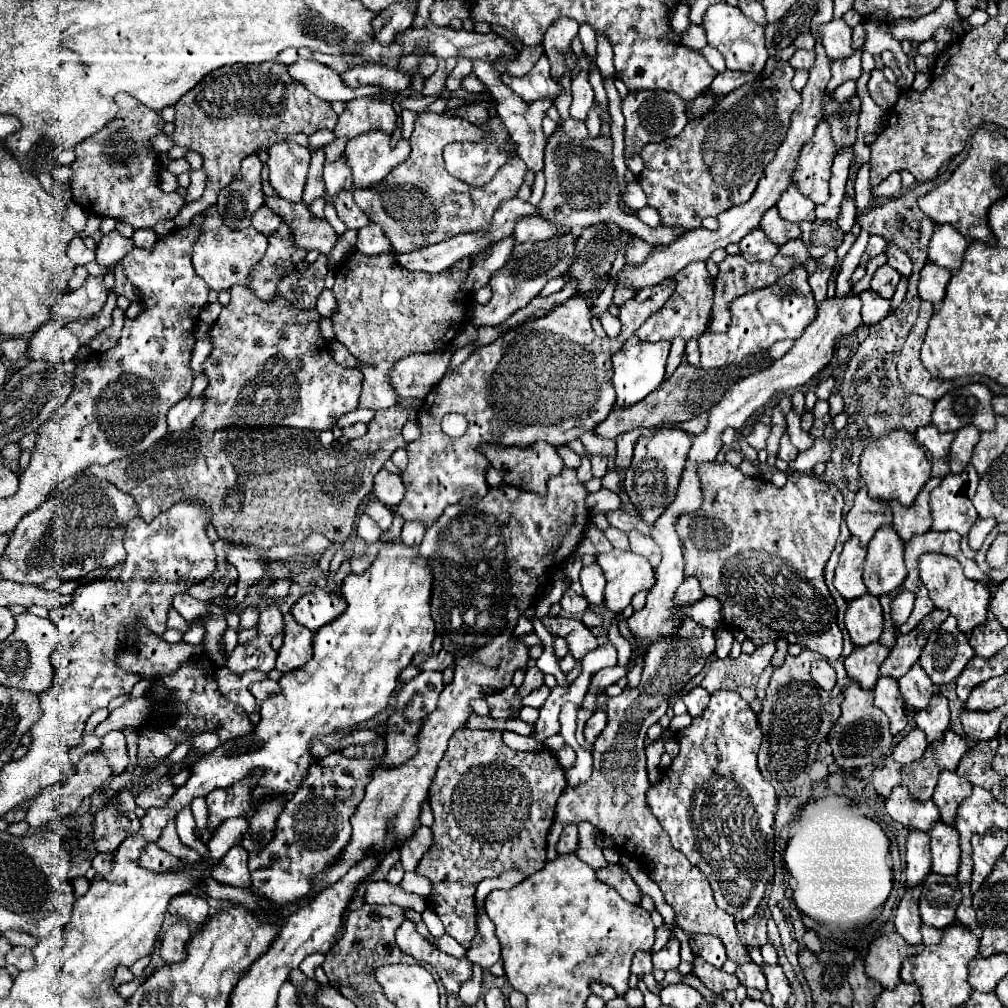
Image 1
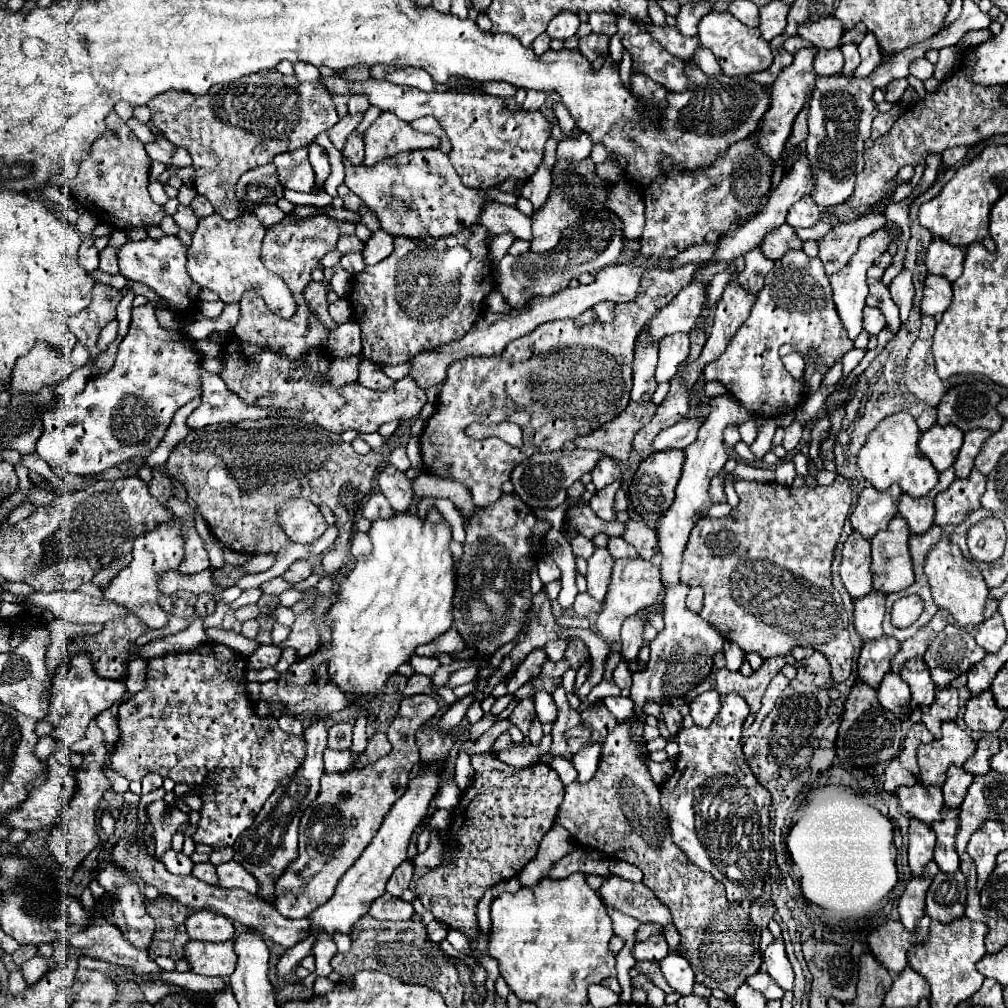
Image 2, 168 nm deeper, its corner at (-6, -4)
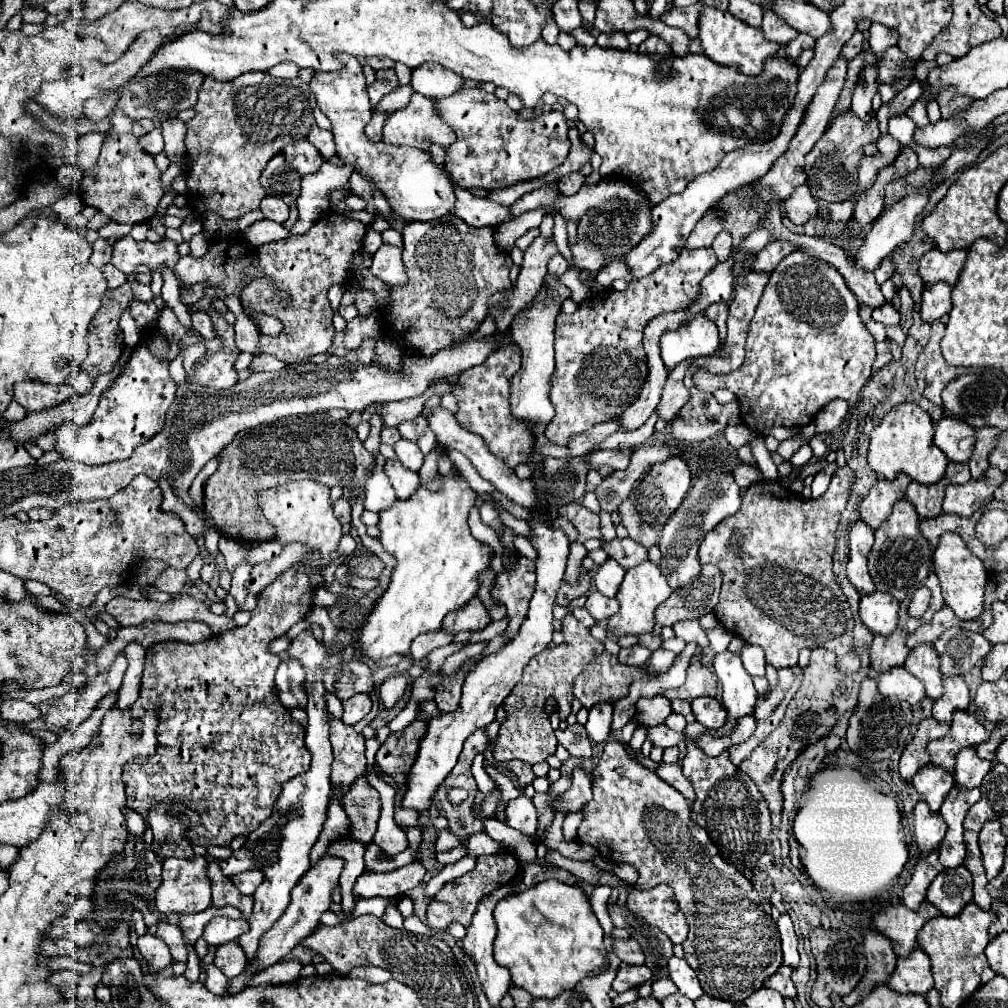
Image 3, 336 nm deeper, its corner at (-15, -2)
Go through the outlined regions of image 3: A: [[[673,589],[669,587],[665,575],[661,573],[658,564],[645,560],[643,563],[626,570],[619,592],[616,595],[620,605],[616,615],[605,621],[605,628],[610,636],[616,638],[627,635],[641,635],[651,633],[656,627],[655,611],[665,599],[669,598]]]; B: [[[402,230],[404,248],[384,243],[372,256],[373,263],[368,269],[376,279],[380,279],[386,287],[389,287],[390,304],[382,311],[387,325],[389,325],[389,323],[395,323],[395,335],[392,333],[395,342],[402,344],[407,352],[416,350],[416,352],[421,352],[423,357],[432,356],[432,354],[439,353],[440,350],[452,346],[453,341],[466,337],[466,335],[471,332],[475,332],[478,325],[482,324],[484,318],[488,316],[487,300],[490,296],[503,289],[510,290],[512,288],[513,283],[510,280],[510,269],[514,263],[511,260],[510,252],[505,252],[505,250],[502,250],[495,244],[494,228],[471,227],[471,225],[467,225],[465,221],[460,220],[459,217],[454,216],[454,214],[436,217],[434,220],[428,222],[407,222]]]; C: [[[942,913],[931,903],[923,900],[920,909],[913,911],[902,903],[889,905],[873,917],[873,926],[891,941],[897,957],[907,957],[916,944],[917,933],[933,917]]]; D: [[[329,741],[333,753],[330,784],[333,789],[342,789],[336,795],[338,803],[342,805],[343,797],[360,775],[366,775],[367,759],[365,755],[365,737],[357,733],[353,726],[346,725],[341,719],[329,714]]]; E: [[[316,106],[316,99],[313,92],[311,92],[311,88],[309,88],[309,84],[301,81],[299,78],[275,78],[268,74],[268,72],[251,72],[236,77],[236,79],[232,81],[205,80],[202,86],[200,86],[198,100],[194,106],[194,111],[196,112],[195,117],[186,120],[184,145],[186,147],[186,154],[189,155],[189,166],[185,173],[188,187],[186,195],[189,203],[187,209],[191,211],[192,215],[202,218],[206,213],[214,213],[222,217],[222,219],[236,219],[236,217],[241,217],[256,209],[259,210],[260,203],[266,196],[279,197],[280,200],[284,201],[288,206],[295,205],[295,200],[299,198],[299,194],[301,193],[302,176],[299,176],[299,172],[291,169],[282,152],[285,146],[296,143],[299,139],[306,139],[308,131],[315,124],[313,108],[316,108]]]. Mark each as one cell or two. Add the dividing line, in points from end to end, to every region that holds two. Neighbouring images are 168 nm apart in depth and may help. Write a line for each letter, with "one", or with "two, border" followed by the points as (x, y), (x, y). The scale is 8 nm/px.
A: one
B: two, border (402, 248), (401, 260), (407, 275), (407, 281), (400, 286), (389, 288)
C: one
D: one
E: two, border (281, 153), (278, 152), (264, 166), (259, 175), (259, 184), (264, 189), (266, 195)

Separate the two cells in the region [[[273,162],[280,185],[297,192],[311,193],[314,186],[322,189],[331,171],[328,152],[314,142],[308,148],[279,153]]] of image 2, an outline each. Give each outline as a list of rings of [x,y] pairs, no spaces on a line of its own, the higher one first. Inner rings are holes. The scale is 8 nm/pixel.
[[[314,142],[308,145],[307,150],[309,152],[310,163],[314,168],[315,186],[317,186],[319,189],[322,189],[324,181],[328,179],[328,175],[330,175],[331,171],[328,152]]]
[[[306,147],[279,153],[273,162],[280,185],[286,189],[311,193],[315,186],[315,173]]]

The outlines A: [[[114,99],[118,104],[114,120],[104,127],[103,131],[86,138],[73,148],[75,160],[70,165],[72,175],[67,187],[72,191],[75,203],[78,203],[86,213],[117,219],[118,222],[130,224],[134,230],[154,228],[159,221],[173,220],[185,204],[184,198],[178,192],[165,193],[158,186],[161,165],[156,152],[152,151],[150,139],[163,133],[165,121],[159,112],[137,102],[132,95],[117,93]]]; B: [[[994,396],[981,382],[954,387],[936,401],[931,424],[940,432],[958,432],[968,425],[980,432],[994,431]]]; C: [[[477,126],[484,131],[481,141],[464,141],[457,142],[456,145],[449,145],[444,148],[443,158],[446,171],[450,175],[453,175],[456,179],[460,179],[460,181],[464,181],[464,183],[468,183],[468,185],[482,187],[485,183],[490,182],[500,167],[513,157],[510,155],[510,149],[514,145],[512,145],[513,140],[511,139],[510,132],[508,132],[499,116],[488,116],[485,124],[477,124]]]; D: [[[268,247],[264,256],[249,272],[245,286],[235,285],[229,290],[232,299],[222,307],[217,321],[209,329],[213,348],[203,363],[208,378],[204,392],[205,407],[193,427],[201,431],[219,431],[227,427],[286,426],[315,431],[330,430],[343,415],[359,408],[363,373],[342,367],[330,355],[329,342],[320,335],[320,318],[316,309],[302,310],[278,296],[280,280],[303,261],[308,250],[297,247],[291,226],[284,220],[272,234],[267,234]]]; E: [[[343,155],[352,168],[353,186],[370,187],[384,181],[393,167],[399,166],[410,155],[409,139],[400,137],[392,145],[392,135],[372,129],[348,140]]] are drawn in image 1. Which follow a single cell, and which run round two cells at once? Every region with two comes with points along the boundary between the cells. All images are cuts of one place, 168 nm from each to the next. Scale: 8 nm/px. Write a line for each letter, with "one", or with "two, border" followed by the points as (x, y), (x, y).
A: one
B: one
C: one
D: two, border (244, 287), (261, 301), (273, 301), (277, 295)
E: one

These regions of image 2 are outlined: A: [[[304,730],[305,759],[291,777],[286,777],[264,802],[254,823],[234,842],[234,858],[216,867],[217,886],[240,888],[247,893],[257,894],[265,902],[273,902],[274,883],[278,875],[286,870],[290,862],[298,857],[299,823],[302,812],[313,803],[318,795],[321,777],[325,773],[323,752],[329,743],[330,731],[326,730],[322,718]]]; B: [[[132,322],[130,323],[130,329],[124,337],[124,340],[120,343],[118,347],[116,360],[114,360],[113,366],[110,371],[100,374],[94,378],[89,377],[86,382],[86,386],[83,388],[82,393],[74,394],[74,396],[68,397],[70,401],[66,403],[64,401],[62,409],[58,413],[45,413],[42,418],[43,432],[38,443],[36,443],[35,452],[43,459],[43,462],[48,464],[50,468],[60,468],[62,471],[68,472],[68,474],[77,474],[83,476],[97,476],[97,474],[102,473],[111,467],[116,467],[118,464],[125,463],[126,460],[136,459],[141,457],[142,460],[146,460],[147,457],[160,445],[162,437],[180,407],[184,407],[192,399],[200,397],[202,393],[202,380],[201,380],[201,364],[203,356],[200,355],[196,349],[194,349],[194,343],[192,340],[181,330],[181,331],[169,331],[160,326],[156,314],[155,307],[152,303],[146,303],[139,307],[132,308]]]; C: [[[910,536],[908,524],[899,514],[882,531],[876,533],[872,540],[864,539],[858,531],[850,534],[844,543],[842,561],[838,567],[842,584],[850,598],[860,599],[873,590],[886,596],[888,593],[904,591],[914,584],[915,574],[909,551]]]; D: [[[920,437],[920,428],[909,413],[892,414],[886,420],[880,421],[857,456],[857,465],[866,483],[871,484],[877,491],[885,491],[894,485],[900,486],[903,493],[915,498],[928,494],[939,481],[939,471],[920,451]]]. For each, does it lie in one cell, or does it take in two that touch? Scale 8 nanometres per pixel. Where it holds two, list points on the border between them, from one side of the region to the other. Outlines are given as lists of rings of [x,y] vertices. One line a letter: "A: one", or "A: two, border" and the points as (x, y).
A: two, border (233, 860), (237, 860), (257, 881), (257, 893)
B: one
C: two, border (870, 540), (869, 568), (873, 589)
D: one

